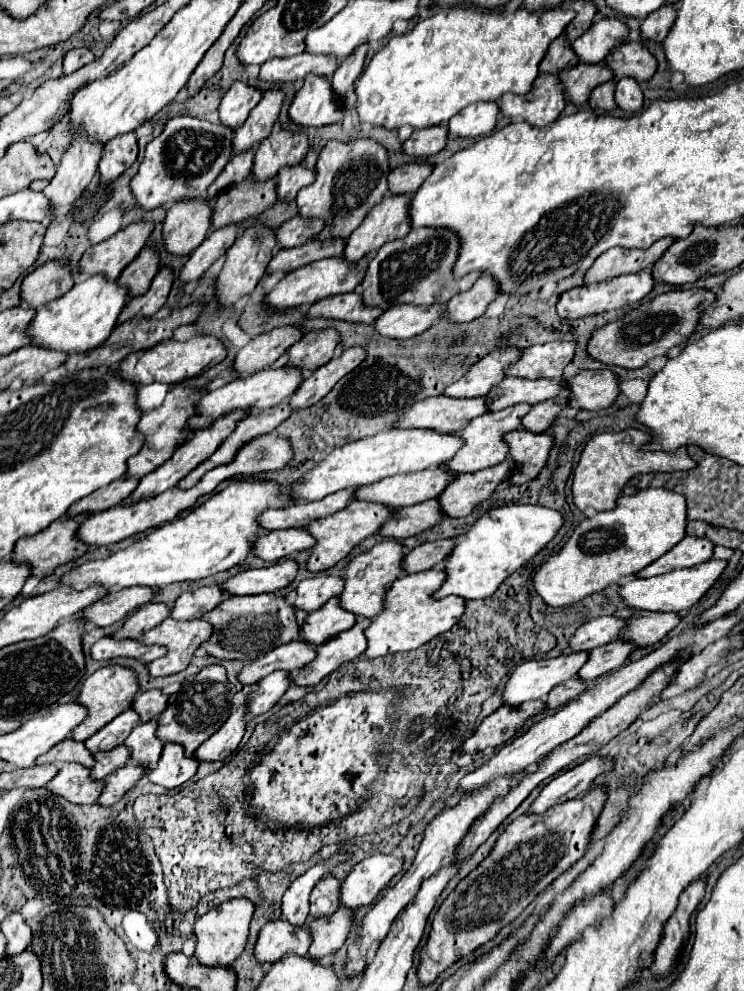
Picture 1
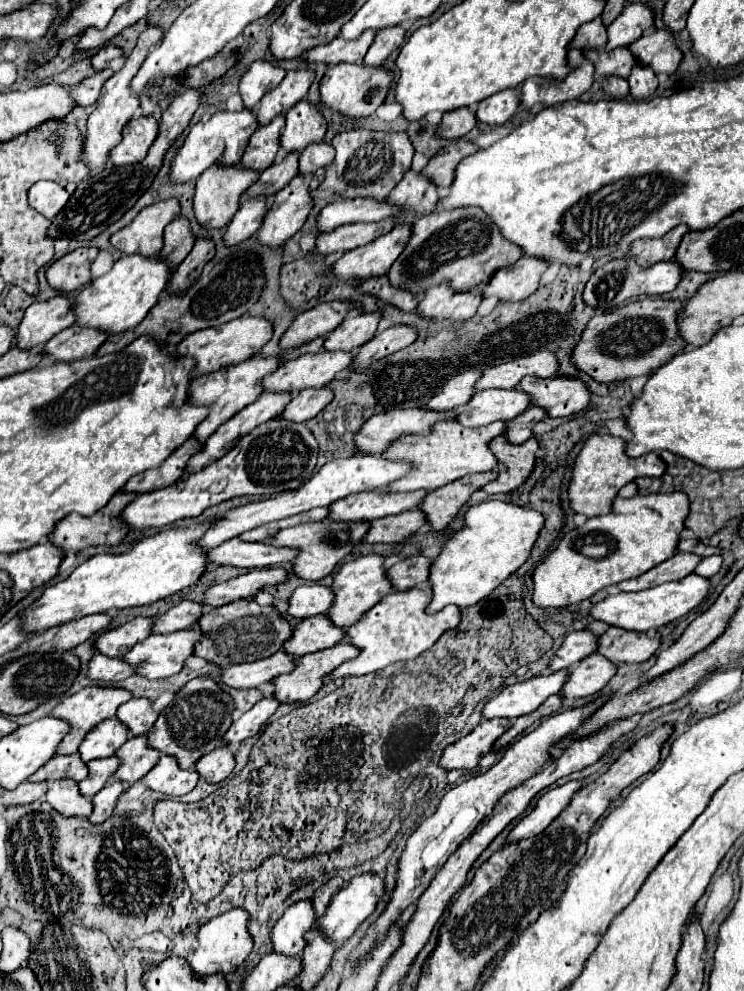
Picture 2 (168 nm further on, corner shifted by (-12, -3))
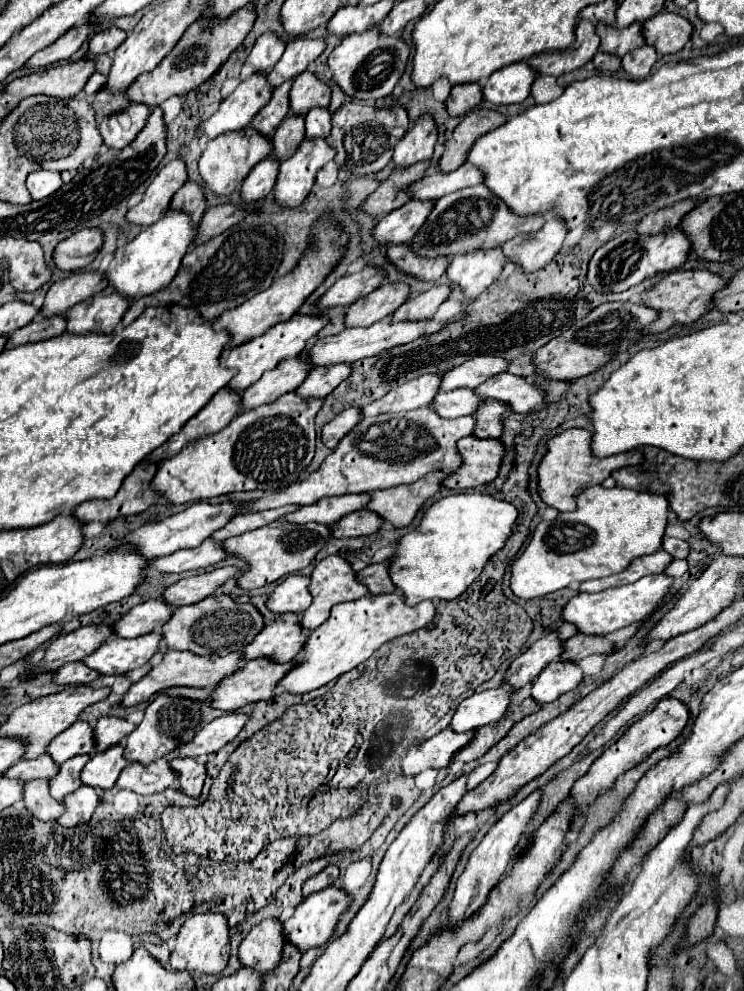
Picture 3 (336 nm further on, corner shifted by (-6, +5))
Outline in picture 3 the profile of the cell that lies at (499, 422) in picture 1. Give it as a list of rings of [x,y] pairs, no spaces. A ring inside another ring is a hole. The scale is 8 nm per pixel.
[[[430,408],[362,418],[338,442],[332,454],[326,456],[322,466],[316,472],[312,472],[306,480],[290,484],[268,496],[244,502],[242,512],[260,512],[286,504],[306,506],[306,504],[316,504],[326,496],[364,494],[378,488],[384,490],[400,484],[412,484],[434,470],[454,470],[458,468],[460,462],[456,452],[456,442],[464,436],[470,436],[472,430],[474,430],[474,416],[446,420],[430,412]]]

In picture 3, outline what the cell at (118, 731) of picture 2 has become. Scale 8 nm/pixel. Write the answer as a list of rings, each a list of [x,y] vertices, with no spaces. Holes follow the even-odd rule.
[[[74,722],[62,734],[58,734],[46,748],[48,756],[62,764],[76,754],[90,754],[94,752],[94,740],[90,740],[90,724],[88,722]]]

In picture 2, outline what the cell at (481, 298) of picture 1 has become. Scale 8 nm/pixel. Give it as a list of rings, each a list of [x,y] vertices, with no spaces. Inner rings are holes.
[[[520,258],[516,264],[502,268],[492,276],[488,284],[482,286],[484,298],[498,298],[500,302],[520,302],[526,300],[538,288],[538,280],[548,266],[542,260]]]

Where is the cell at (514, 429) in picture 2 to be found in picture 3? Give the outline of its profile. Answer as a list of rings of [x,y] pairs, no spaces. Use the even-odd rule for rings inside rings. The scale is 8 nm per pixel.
[[[486,400],[478,406],[478,410],[472,414],[476,418],[476,426],[472,430],[472,436],[476,438],[498,438],[502,432],[502,418],[504,414],[510,414],[504,404],[498,404],[496,400]]]

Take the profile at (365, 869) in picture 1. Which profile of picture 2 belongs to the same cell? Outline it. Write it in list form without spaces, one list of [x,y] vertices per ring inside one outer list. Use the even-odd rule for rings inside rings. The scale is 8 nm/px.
[[[366,872],[360,876],[354,876],[330,902],[324,918],[318,918],[316,926],[320,932],[328,934],[328,938],[336,940],[336,942],[344,942],[346,938],[350,938],[354,934],[354,930],[376,910],[376,904],[380,902],[380,898],[384,896],[384,880],[374,874],[374,872]]]

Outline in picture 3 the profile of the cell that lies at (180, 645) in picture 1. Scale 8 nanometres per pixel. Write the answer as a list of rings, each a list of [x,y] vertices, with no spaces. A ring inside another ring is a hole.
[[[154,632],[130,640],[118,640],[116,636],[110,636],[82,662],[100,674],[126,674],[138,666],[148,664],[156,654],[160,640],[162,636]]]

